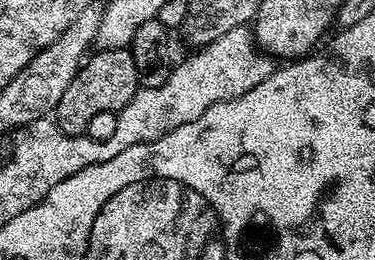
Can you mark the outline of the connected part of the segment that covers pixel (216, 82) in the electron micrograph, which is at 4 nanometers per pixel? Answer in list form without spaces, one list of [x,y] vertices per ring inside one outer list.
[[[250,25],[235,27],[217,37],[207,46],[198,47],[180,66],[172,69],[171,75],[161,84],[163,90],[163,134],[181,128],[181,124],[193,124],[197,116],[209,112],[213,104],[245,96],[249,88],[257,88],[261,80],[277,69],[276,59],[268,62],[257,58],[251,48],[255,43],[255,31]]]

